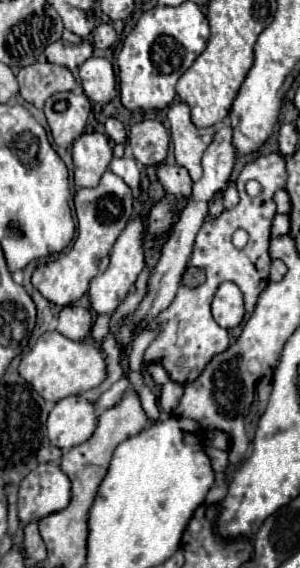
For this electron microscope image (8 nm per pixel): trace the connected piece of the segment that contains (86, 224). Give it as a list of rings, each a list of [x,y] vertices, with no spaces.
[[[104,172],[102,180],[94,188],[78,188],[74,196],[76,206],[76,218],[78,218],[78,236],[70,248],[70,252],[58,254],[52,262],[42,264],[34,270],[32,284],[38,288],[38,292],[54,306],[64,308],[72,302],[78,302],[84,292],[88,290],[92,278],[98,276],[98,264],[104,256],[110,254],[114,242],[124,232],[126,224],[130,222],[134,214],[134,196],[130,186],[118,178],[114,172]]]

